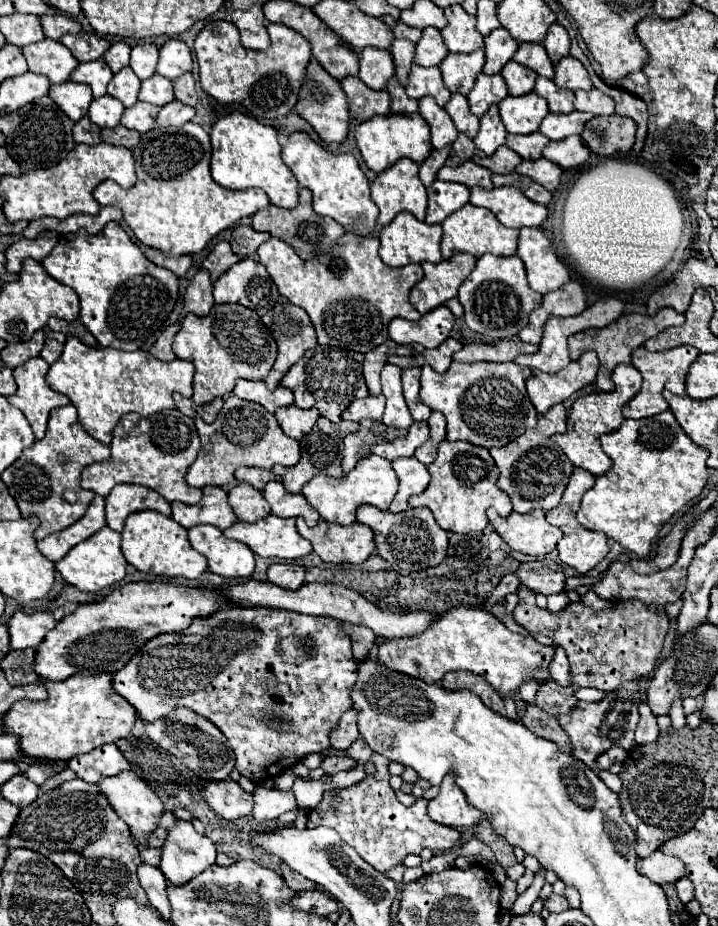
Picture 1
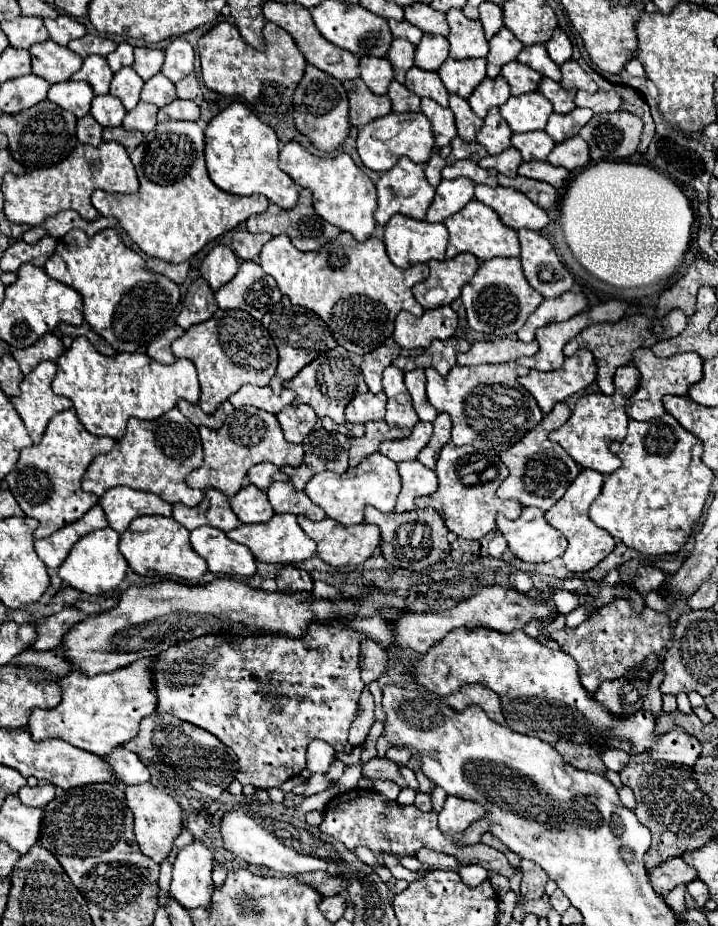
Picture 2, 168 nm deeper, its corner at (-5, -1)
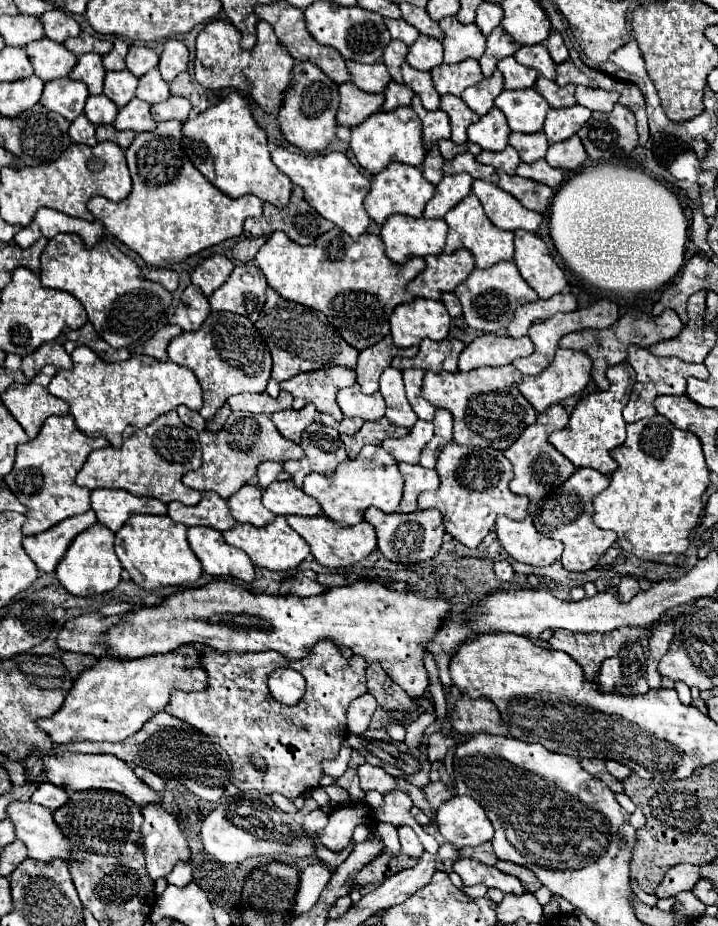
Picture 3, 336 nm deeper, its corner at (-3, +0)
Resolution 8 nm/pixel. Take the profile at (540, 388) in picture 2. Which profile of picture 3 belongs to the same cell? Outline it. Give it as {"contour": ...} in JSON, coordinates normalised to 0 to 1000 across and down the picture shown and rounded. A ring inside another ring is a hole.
{"contour":[[[779,376],[773,380],[770,391],[753,404],[748,404],[748,406],[728,406],[728,410],[723,413],[723,423],[737,432],[737,436],[748,445],[756,445],[767,436],[776,436],[776,434],[809,423],[818,417],[820,410],[823,410],[823,387],[815,380]]]}

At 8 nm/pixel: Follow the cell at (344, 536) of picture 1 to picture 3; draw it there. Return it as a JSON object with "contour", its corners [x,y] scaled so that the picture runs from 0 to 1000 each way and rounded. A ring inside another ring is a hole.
{"contour":[[[444,555],[444,557],[433,557],[433,559],[422,559],[422,557],[400,557],[400,566],[405,570],[411,570],[411,575],[433,590],[433,598],[436,603],[455,613],[478,613],[478,611],[489,611],[506,603],[511,603],[525,590],[522,590],[522,570],[511,564],[503,564],[497,568],[475,568],[469,564],[464,564],[461,559]]]}

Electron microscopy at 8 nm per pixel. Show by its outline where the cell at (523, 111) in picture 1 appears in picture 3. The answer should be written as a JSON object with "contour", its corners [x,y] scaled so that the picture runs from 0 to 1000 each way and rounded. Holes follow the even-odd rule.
{"contour":[[[745,95],[701,97],[689,106],[689,114],[706,125],[709,138],[728,145],[753,143],[759,123],[765,119],[762,108],[745,99]]]}

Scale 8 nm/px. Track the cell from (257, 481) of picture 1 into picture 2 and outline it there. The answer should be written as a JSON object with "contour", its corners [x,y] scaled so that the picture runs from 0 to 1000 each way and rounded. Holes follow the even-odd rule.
{"contour":[[[364,500],[364,502],[352,502],[344,511],[347,522],[352,522],[361,528],[372,528],[380,519],[403,519],[403,515],[397,511],[391,511],[389,504],[377,502],[377,500]]]}

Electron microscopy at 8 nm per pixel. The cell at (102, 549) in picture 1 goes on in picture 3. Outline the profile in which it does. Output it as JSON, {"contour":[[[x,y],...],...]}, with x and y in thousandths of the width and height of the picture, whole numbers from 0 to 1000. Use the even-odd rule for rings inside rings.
{"contour":[[[130,566],[130,570],[121,570],[102,583],[102,587],[93,592],[93,598],[85,603],[85,607],[77,613],[79,626],[88,631],[88,635],[102,644],[132,644],[146,641],[163,635],[169,626],[169,607],[163,605],[157,596],[157,575],[143,566]]]}

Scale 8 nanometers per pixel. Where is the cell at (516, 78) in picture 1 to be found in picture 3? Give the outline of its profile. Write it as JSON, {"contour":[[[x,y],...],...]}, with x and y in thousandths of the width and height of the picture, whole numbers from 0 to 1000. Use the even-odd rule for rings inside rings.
{"contour":[[[714,60],[695,65],[692,73],[701,78],[706,97],[731,97],[731,95],[740,95],[748,86],[748,78],[742,73],[726,71]]]}

